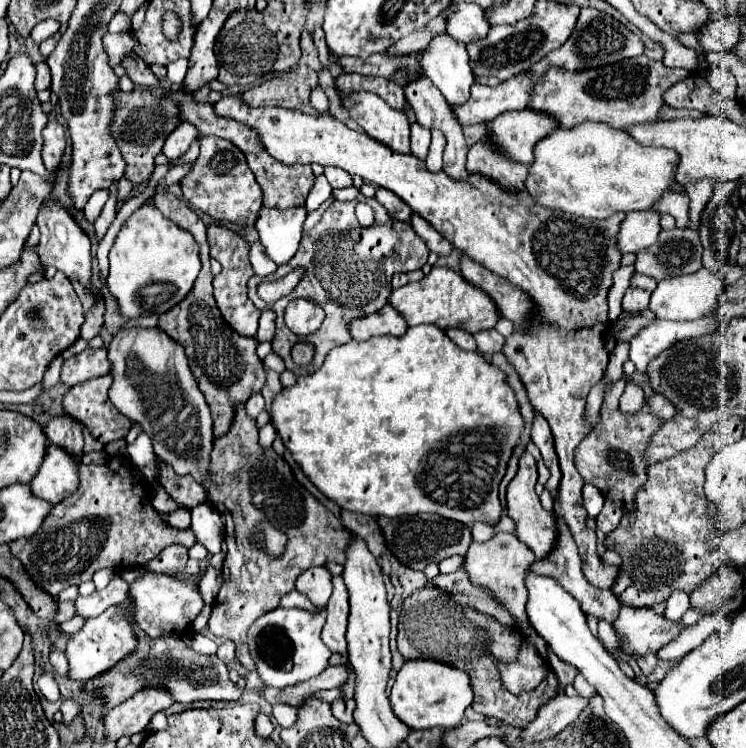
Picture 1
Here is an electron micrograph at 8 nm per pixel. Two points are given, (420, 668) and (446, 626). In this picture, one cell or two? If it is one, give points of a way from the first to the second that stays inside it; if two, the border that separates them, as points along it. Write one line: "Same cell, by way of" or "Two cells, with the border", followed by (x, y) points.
Two cells, with the border (406, 660), (432, 659), (433, 661), (452, 665), (467, 673), (474, 693), (472, 706)

